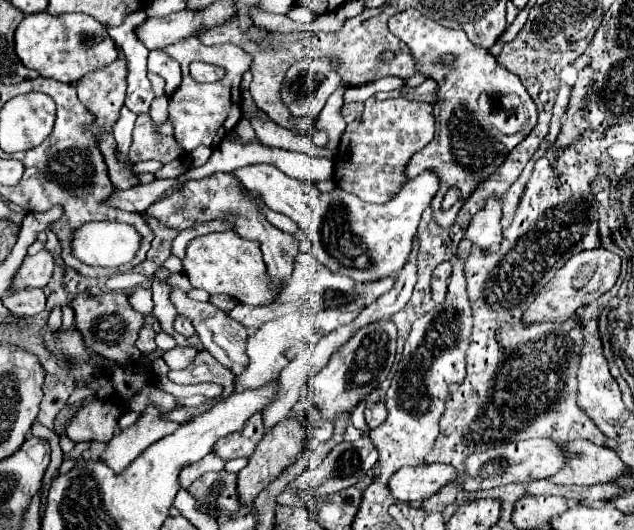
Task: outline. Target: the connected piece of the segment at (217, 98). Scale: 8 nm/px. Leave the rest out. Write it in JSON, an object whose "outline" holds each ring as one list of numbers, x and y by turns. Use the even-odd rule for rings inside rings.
{"outline":[[188,37,188,41,180,41,176,45,164,47,164,51,174,57,180,67,182,67,182,83,170,97,168,113,174,125,174,137,182,145,186,153,192,153,198,145,208,145,216,147,228,133,232,133,234,125,242,119,242,93,240,93,240,81,244,71,248,71,250,57,242,53,240,47,236,45,216,45,216,47,206,47,200,43,198,37],[192,61,206,61,214,63,226,69,226,77,216,83,198,83,188,75,188,65]]}

